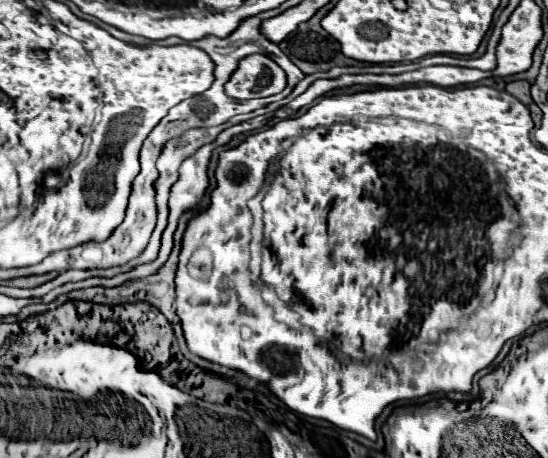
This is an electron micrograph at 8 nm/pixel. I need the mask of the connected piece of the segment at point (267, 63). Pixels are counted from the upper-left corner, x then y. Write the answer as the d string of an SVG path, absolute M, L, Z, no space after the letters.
M253 54L239 62L239 68L225 84L225 90L237 100L249 100L277 94L285 88L285 84L285 70L273 58L265 54Z

